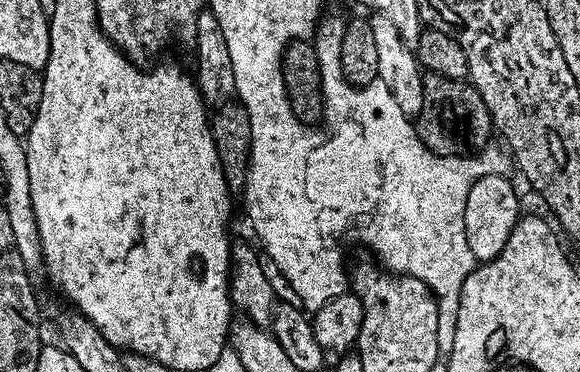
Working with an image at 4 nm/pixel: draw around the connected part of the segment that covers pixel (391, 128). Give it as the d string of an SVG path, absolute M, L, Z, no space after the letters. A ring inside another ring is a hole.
M323 16L312 38L316 59L318 60L318 70L322 76L322 100L325 102L324 122L326 121L326 126L323 129L314 129L318 127L311 127L307 122L297 117L295 113L276 112L275 109L267 105L259 107L258 115L250 115L250 162L246 172L246 189L250 191L252 189L275 189L276 192L282 193L287 207L290 208L287 213L254 213L250 217L250 225L254 228L259 243L266 248L265 256L276 263L277 267L280 267L284 278L288 279L288 283L292 285L292 290L296 291L305 308L310 311L317 311L320 307L324 307L324 303L328 303L332 299L336 299L341 293L347 292L348 269L347 266L342 266L342 244L346 240L350 240L363 241L364 244L370 245L371 251L375 253L373 256L389 272L420 279L434 292L434 296L438 299L438 352L446 355L454 348L454 328L456 327L456 315L460 307L460 291L464 287L464 279L468 279L468 275L476 268L472 247L468 247L468 235L464 235L464 203L468 203L468 191L472 187L472 183L484 175L509 174L512 169L512 161L501 148L498 150L494 149L495 147L487 147L481 153L456 157L442 157L439 153L433 153L418 138L417 128L412 124L411 118L406 117L404 111L400 111L400 106L396 104L396 99L393 98L386 83L376 80L368 86L356 87L350 85L344 77L340 63L341 40L344 37L346 24L345 20L338 17ZM298 201L302 201L303 209L294 209L297 207Z

